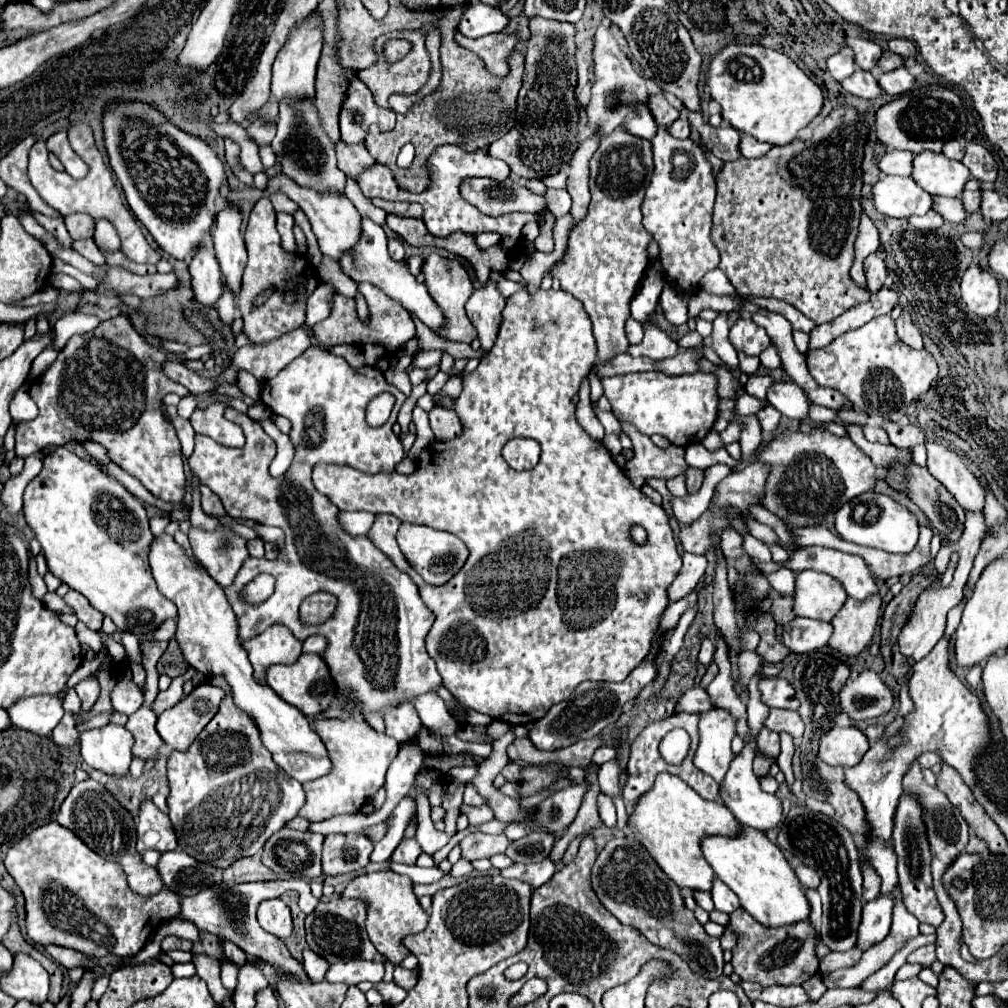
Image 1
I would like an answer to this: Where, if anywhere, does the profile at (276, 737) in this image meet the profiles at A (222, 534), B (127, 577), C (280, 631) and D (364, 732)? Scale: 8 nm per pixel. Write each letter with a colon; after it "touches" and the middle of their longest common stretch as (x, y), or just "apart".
A: touches (208, 573)
B: touches (156, 582)
C: touches (250, 663)
D: touches (328, 757)

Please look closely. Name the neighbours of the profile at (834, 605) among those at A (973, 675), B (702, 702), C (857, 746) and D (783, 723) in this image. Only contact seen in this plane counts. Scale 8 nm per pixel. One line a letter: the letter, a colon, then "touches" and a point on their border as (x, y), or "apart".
A: apart
B: apart
C: apart
D: apart

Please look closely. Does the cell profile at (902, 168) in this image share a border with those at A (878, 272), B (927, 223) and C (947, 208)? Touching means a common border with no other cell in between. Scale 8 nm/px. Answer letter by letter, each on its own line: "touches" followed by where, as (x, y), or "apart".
A: apart
B: apart
C: apart

